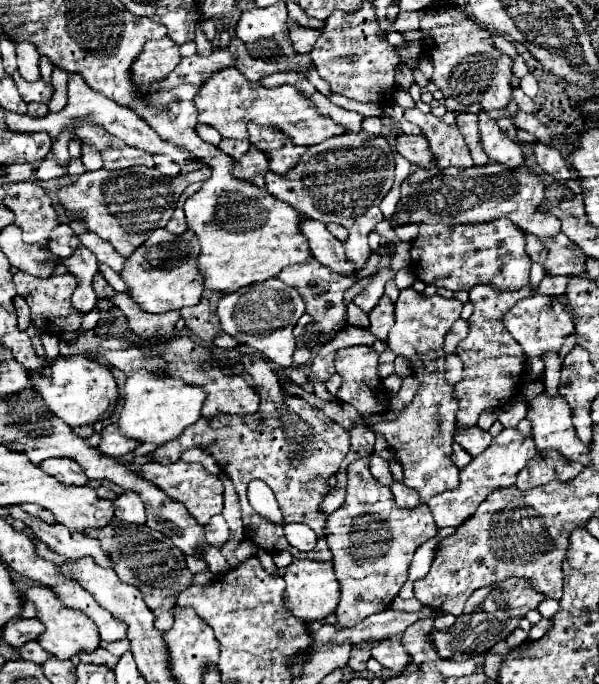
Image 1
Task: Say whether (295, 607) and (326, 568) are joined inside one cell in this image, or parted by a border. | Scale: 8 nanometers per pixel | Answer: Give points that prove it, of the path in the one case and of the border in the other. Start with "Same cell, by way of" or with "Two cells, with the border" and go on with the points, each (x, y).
Same cell, by way of (299, 607)

